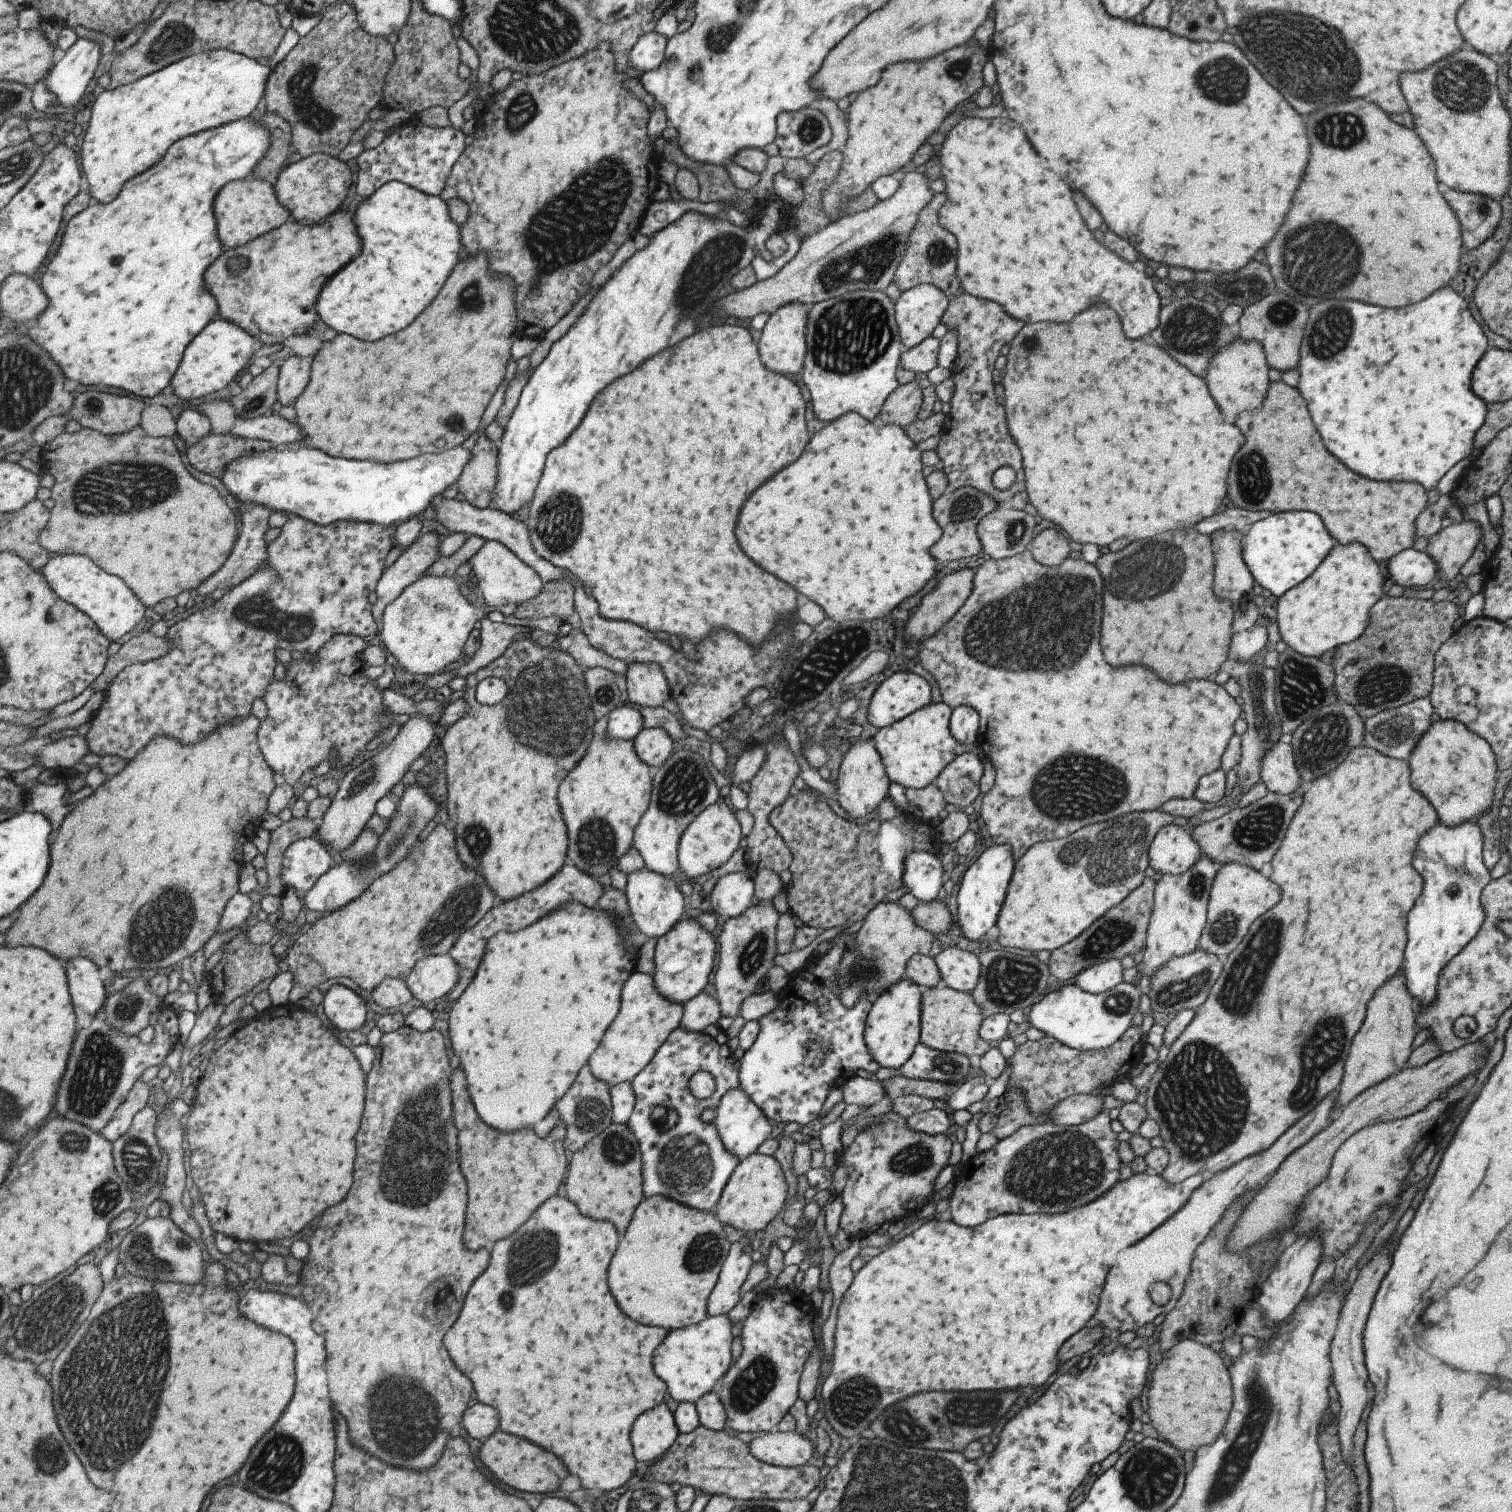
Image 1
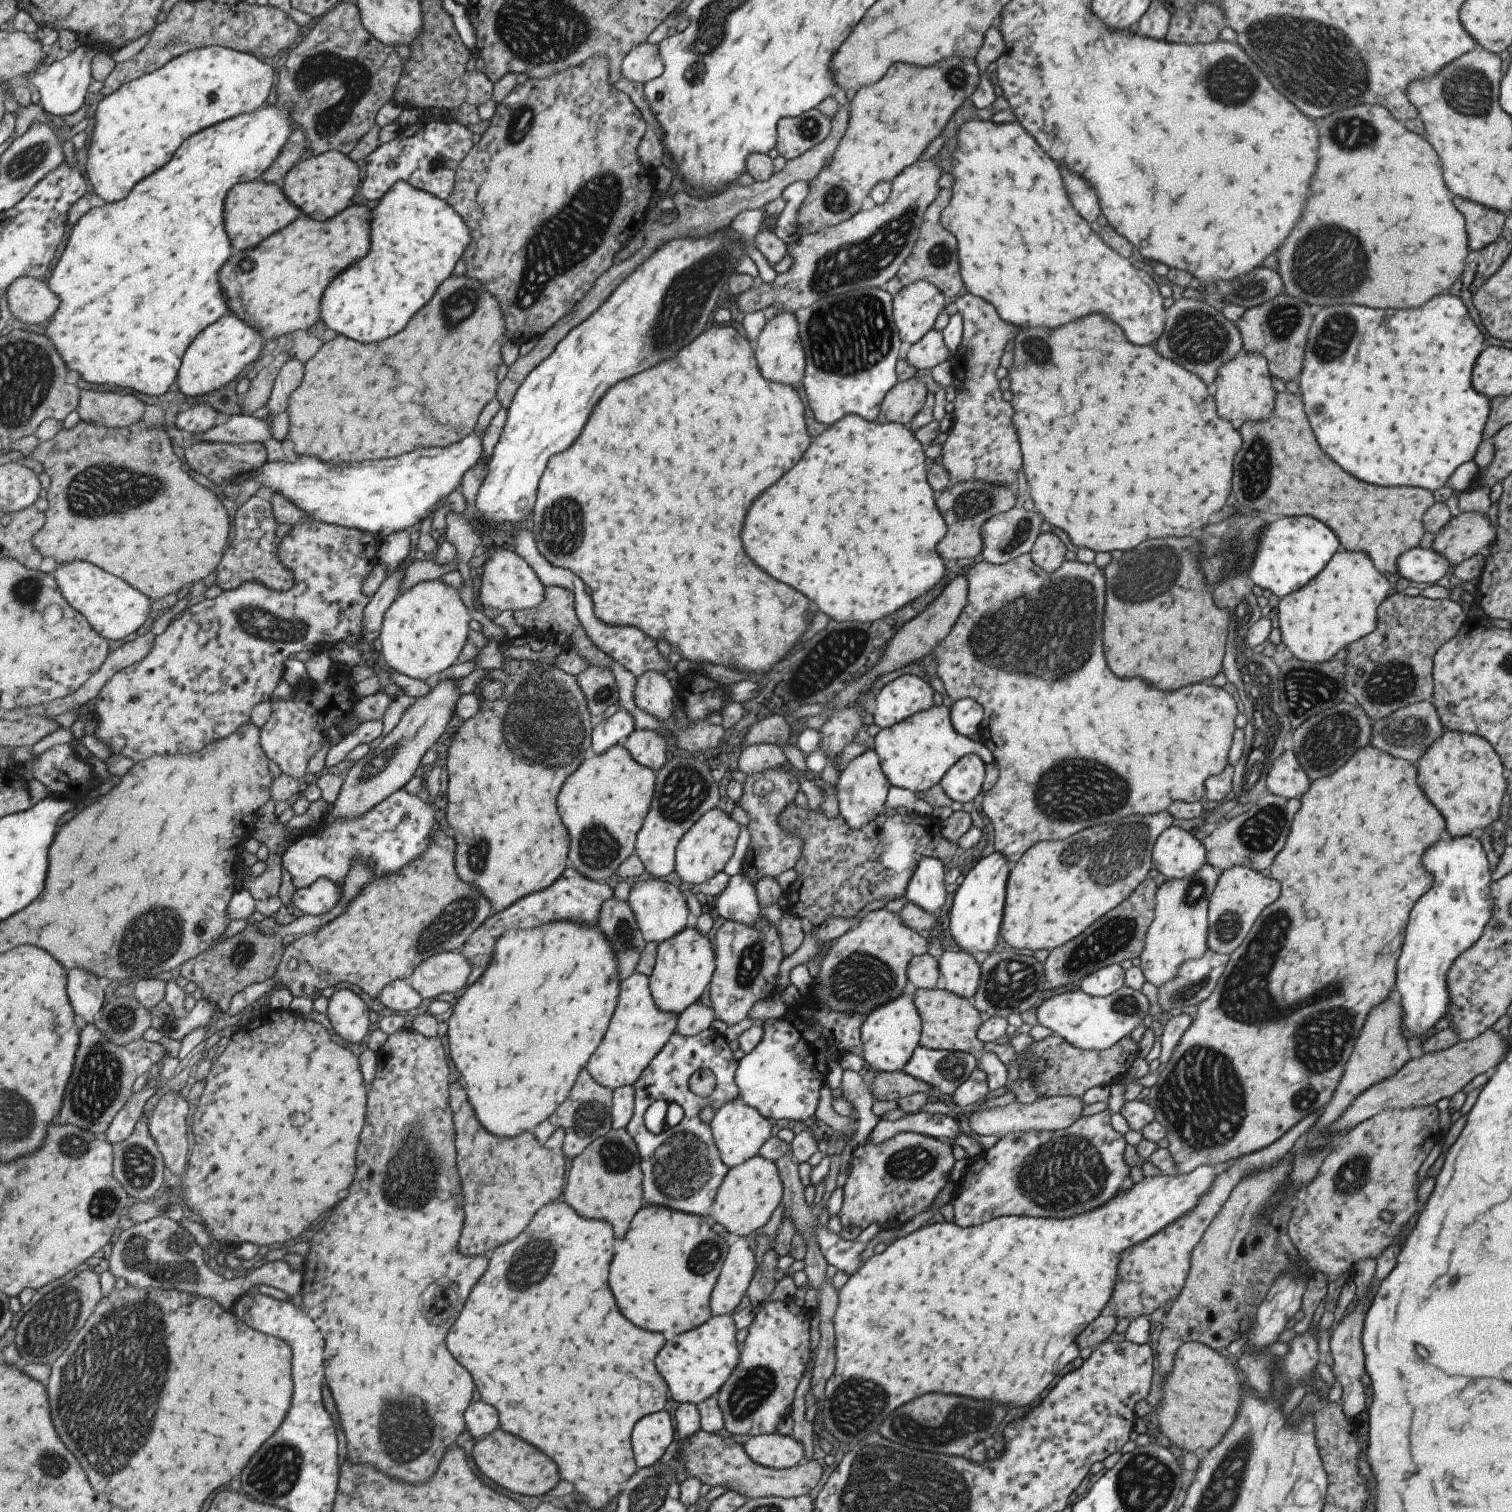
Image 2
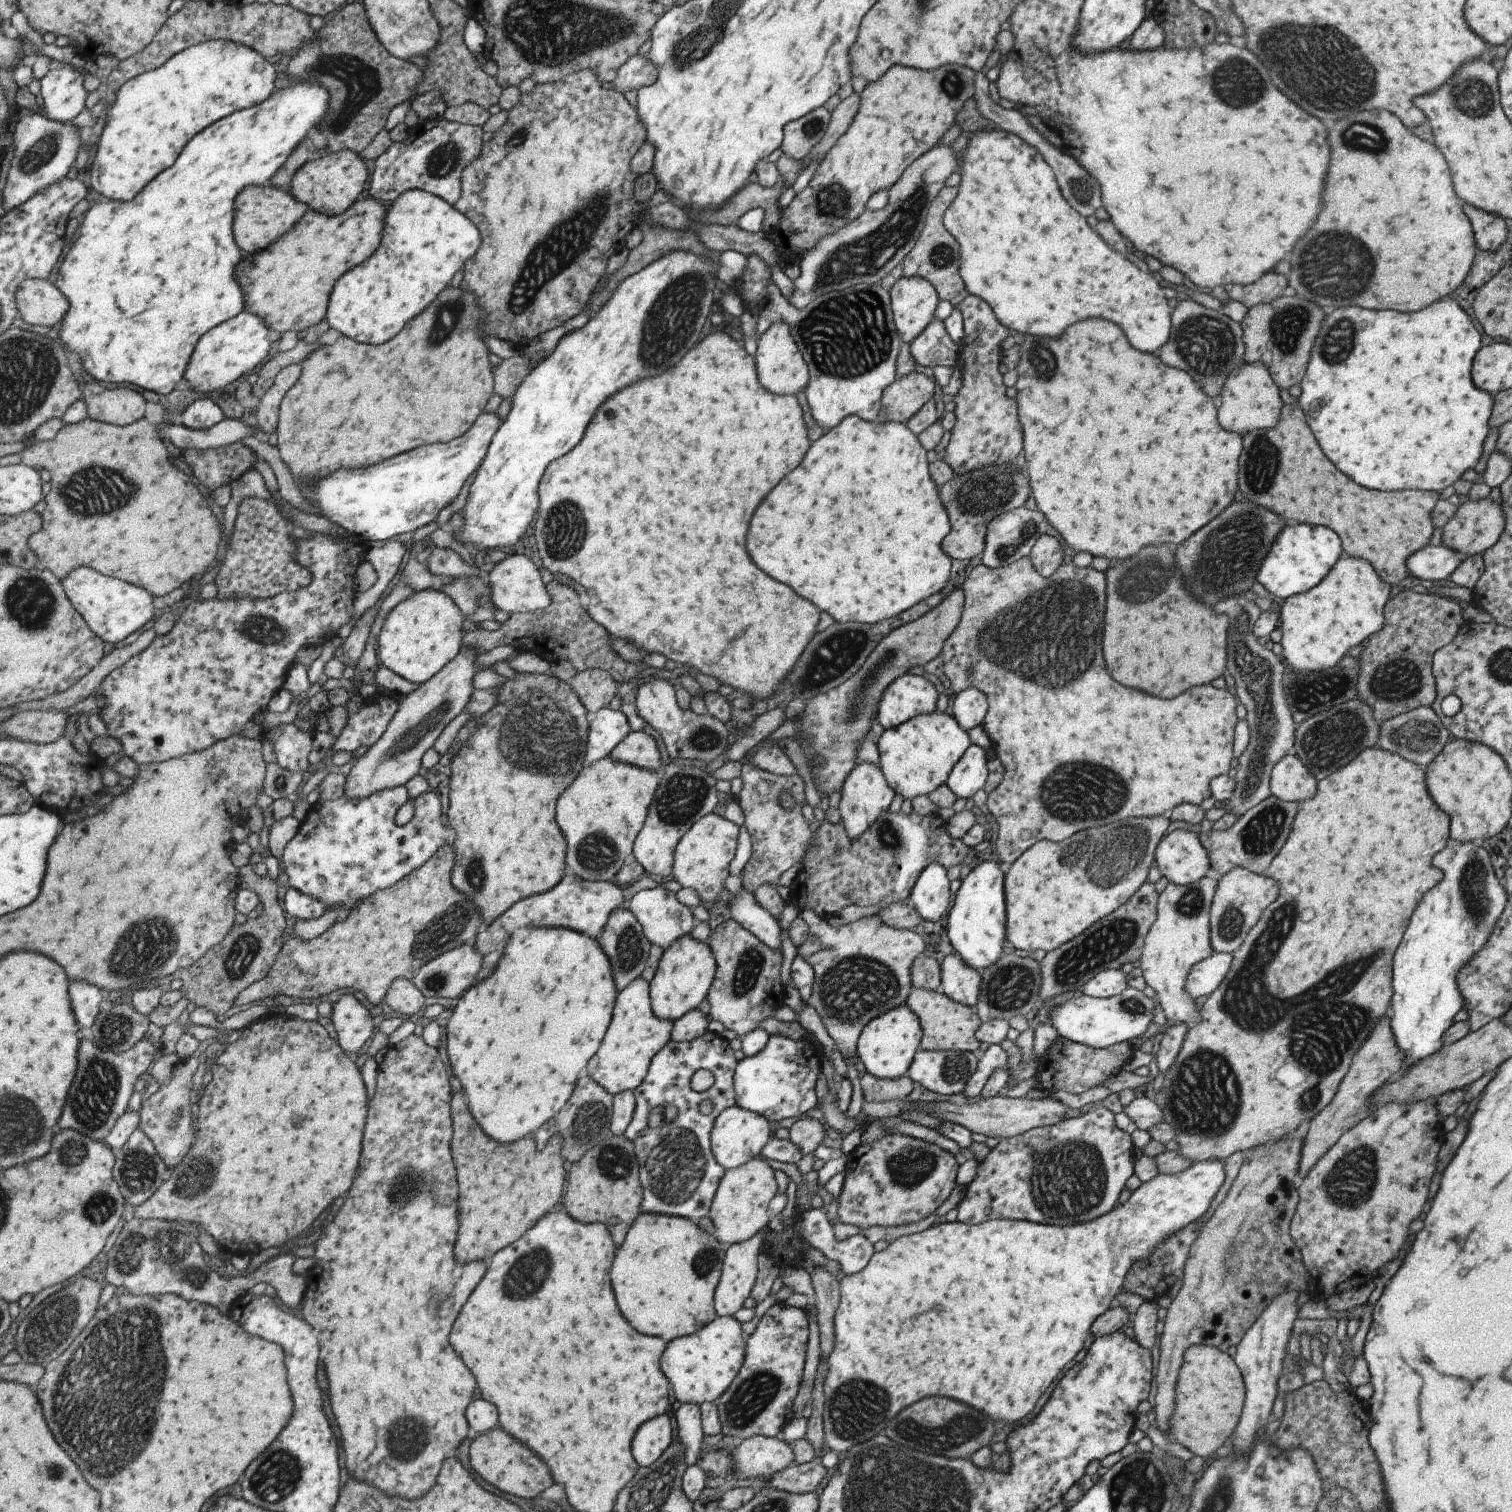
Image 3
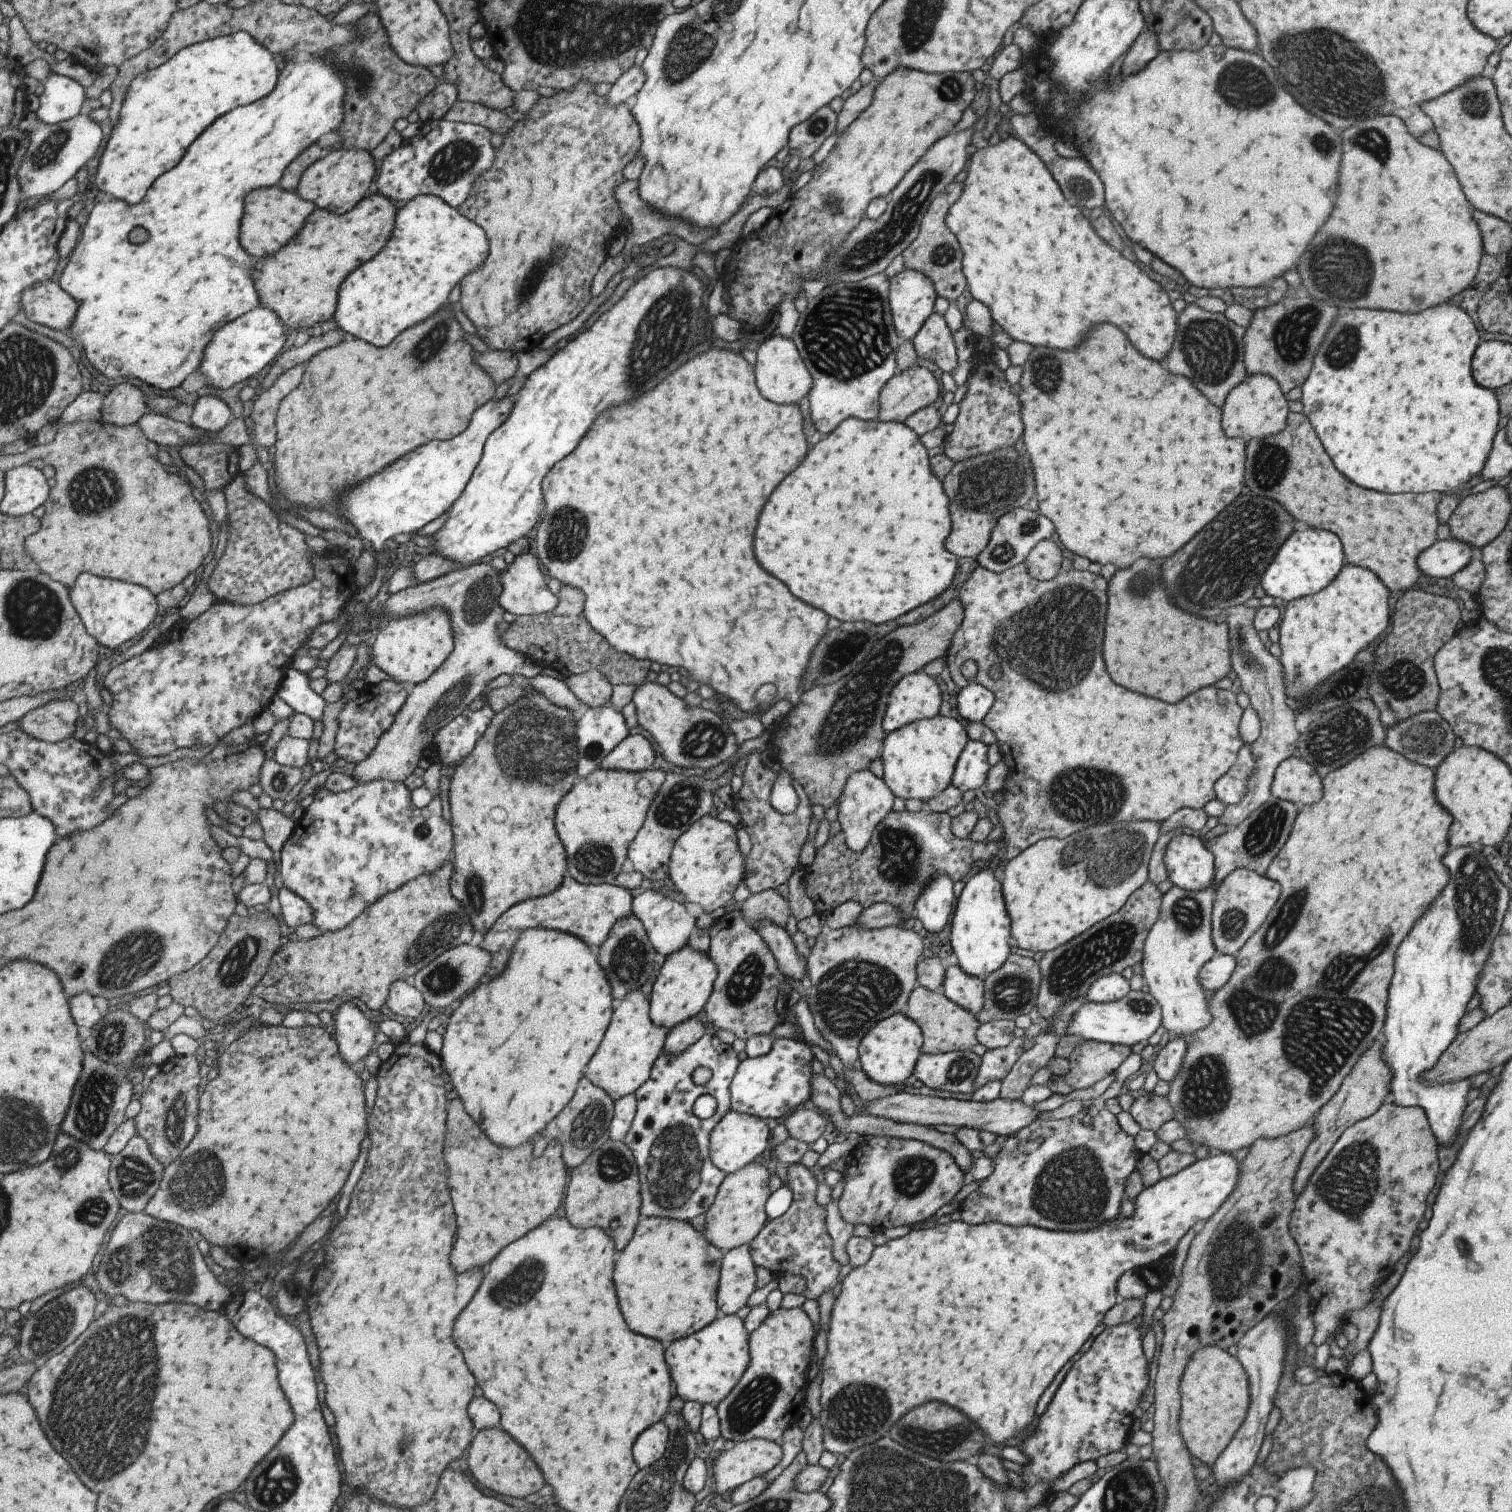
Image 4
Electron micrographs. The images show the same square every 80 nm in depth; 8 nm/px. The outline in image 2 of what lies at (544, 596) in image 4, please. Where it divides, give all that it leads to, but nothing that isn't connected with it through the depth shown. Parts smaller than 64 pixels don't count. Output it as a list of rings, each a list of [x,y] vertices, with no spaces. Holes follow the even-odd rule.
[[[503,547],[488,549],[490,557],[481,567],[480,592],[476,597],[481,606],[491,606],[497,610],[517,610],[537,606],[544,595],[544,585],[519,555]]]

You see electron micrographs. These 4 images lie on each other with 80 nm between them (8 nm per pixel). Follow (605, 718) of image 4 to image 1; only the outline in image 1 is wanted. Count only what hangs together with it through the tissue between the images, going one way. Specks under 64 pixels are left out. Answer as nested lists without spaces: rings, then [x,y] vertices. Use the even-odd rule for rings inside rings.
[[[623,702],[608,714],[607,734],[614,739],[632,739],[643,727],[637,708]]]

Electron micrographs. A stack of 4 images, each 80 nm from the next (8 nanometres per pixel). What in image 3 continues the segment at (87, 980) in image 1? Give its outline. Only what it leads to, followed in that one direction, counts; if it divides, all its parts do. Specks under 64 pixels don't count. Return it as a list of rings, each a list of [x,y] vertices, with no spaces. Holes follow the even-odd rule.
[[[85,980],[73,982],[71,984],[71,1002],[75,1006],[79,1024],[85,1028],[92,1028],[100,1015],[101,1002],[103,1002],[100,988]]]

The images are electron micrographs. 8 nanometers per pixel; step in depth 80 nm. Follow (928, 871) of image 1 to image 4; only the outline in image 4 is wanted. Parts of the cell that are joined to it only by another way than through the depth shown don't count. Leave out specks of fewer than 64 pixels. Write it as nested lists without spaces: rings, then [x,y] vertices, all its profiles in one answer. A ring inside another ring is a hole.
[[[937,874],[923,888],[927,890],[923,890],[919,900],[915,900],[913,918],[923,925],[925,935],[939,933],[953,914],[953,905],[957,904],[954,887],[947,876]]]

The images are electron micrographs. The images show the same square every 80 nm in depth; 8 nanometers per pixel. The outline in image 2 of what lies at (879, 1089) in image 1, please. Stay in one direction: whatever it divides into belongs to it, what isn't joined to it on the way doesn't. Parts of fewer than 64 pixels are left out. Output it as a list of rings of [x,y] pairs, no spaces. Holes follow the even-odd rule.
[[[849,1069],[842,1070],[840,1080],[841,1097],[847,1100],[854,1109],[854,1118],[857,1118],[857,1130],[853,1135],[852,1148],[867,1140],[869,1133],[876,1125],[878,1118],[871,1112],[874,1096],[869,1084],[863,1082],[858,1073]]]

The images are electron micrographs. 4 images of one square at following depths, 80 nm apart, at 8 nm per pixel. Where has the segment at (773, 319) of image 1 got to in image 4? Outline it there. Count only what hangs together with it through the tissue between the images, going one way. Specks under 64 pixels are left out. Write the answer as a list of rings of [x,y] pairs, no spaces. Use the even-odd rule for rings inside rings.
[[[781,335],[765,337],[756,348],[753,366],[754,381],[759,392],[769,401],[777,404],[797,404],[800,398],[806,396],[810,389],[812,378],[801,360],[791,339]]]

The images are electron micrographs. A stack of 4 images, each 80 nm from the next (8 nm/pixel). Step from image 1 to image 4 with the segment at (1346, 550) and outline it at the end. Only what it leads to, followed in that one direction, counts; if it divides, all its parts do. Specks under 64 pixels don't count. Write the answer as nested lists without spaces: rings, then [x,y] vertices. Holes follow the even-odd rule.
[[[1345,564],[1323,590],[1287,602],[1277,628],[1281,649],[1278,660],[1283,668],[1285,698],[1295,714],[1297,734],[1301,734],[1311,720],[1323,714],[1299,714],[1299,710],[1303,710],[1301,706],[1305,704],[1303,698],[1325,682],[1325,678],[1345,668],[1359,649],[1381,636],[1389,624],[1389,616],[1388,588],[1375,578],[1371,570],[1351,564]]]

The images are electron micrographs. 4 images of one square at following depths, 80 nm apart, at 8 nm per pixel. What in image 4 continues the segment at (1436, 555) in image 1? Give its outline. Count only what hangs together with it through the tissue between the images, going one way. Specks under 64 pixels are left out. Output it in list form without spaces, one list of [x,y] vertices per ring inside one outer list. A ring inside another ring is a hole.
[[[1506,486],[1491,487],[1483,493],[1476,493],[1462,498],[1446,522],[1452,539],[1465,543],[1471,550],[1481,549],[1489,544],[1506,525],[1510,513],[1510,502]]]

